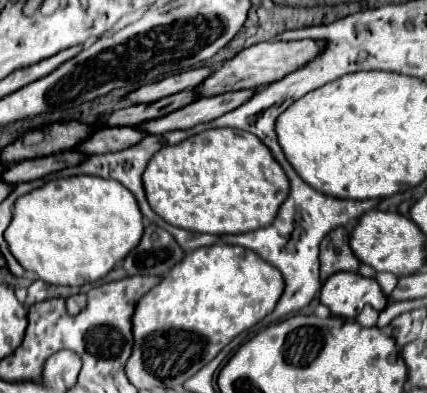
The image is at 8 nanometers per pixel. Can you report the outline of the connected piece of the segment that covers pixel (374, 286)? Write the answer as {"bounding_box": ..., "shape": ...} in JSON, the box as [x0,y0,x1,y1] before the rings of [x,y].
{"bounding_box":[320,272,388,320],"shape":[[[336,272],[336,276],[324,282],[320,302],[326,304],[334,316],[354,320],[368,304],[382,310],[388,298],[374,278],[360,276],[358,272]]]}

